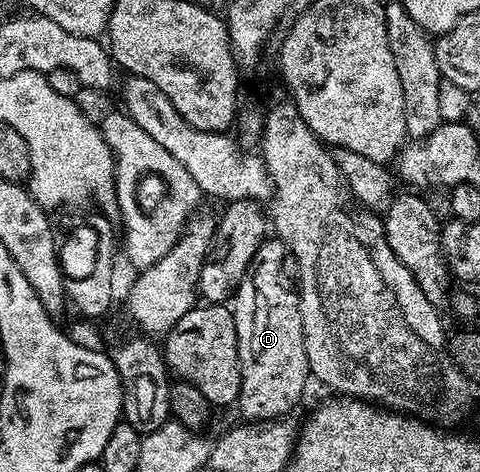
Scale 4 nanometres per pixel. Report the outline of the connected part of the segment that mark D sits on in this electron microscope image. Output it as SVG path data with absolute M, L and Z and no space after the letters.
M267 237L252 257L250 270L232 296L232 310L238 334L238 360L240 361L240 393L236 404L242 410L242 419L259 425L289 416L290 410L302 399L306 391L306 379L311 378L308 353L304 349L304 329L300 321L298 291L286 284L288 252L282 240Z

